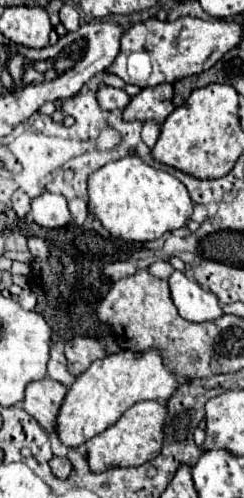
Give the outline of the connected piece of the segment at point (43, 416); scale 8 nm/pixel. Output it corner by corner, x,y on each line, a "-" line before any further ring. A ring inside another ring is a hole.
41,379
37,383
29,383
25,391
23,409
49,433
53,435
57,431
57,415
59,409
67,397
67,387
53,381
53,379

